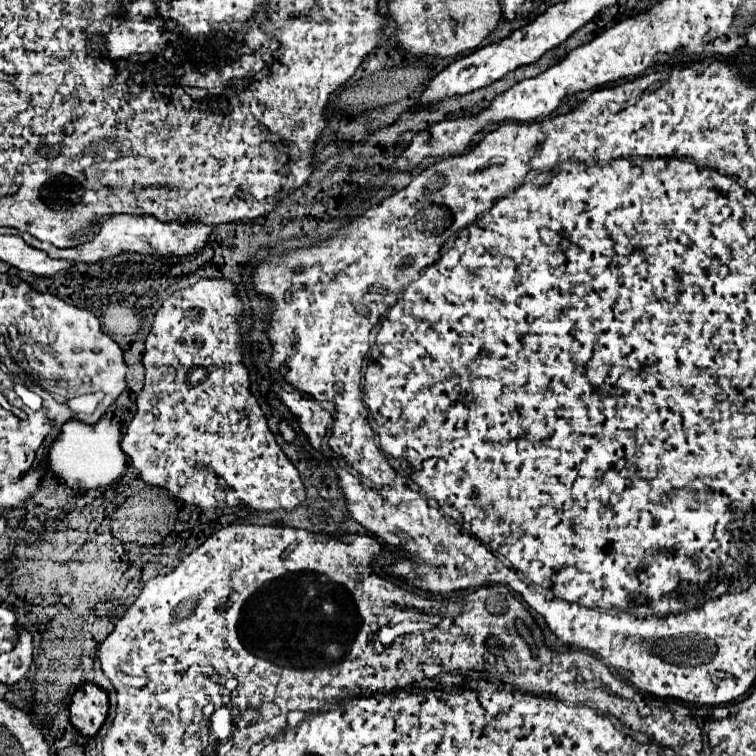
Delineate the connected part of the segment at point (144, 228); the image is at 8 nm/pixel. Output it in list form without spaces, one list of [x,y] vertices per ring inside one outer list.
[[[111,216],[103,222],[99,234],[91,242],[83,242],[75,248],[55,248],[49,242],[39,242],[31,234],[25,234],[25,242],[37,250],[47,252],[51,258],[67,258],[67,260],[79,260],[79,262],[97,262],[107,260],[113,256],[119,256],[123,252],[133,254],[149,254],[149,256],[189,256],[197,250],[203,250],[209,242],[209,236],[213,232],[213,226],[201,224],[201,222],[161,222],[153,216]]]

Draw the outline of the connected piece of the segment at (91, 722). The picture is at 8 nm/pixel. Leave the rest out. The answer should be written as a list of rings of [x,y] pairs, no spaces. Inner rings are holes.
[[[81,684],[71,698],[71,724],[85,736],[95,736],[109,710],[107,692],[93,684]]]

